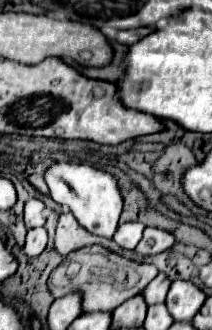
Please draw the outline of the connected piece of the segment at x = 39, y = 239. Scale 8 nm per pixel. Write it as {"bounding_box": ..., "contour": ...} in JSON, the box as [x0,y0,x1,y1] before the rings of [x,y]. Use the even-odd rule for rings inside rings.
{"bounding_box":[24,226,48,256],"contour":[[[42,226],[42,228],[32,228],[32,230],[28,230],[28,234],[26,234],[24,252],[26,252],[28,256],[38,256],[38,254],[44,252],[46,242],[48,242],[48,232],[46,232],[46,228],[44,228],[44,226]]]}

